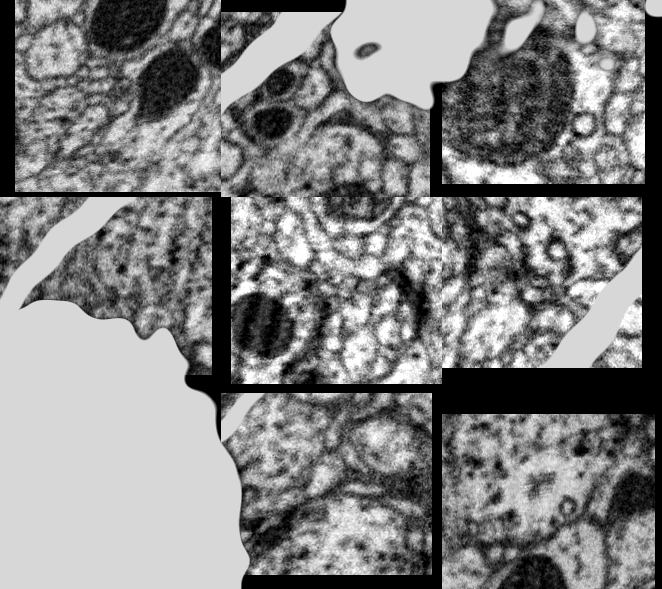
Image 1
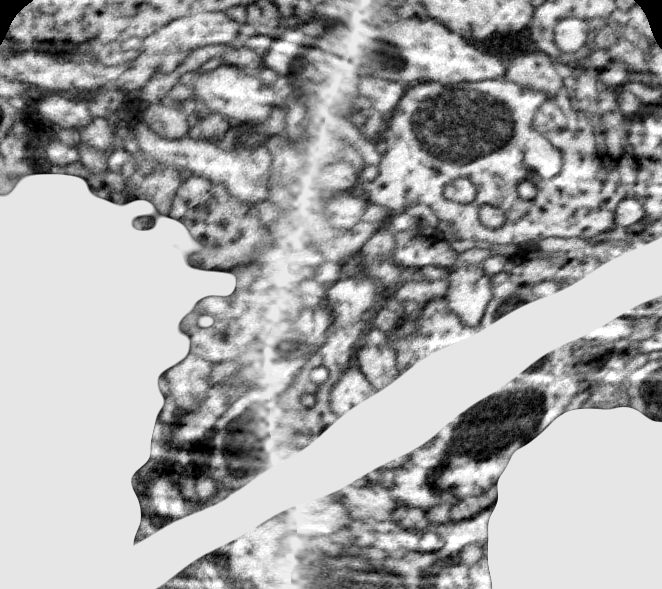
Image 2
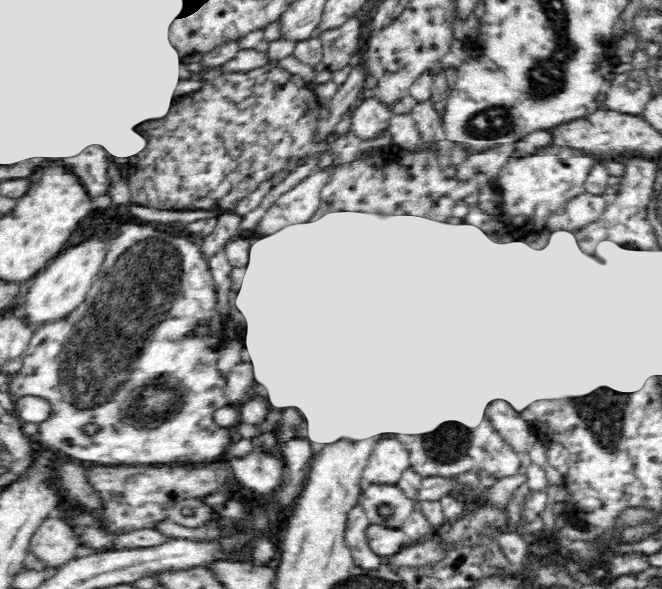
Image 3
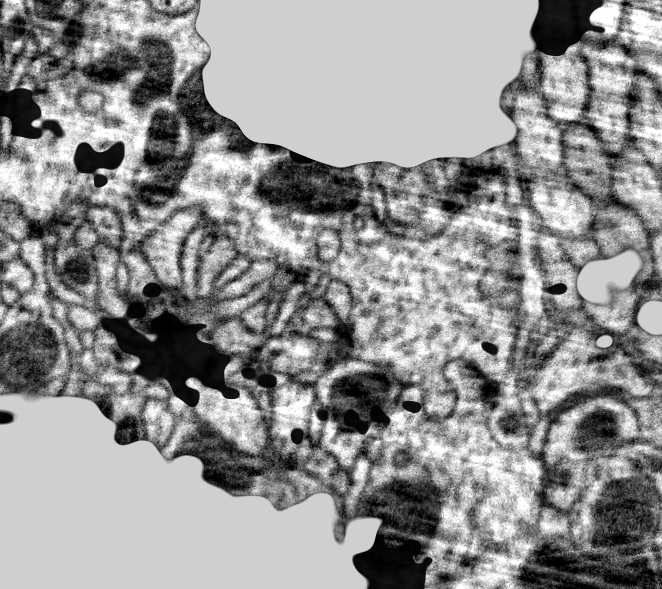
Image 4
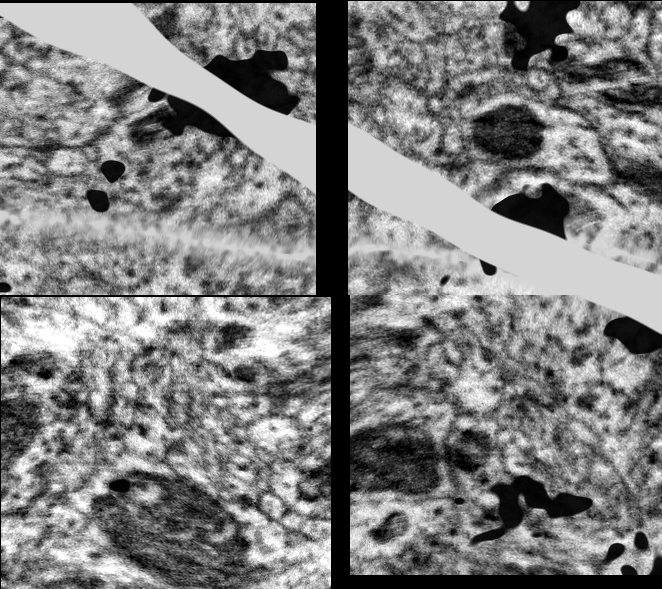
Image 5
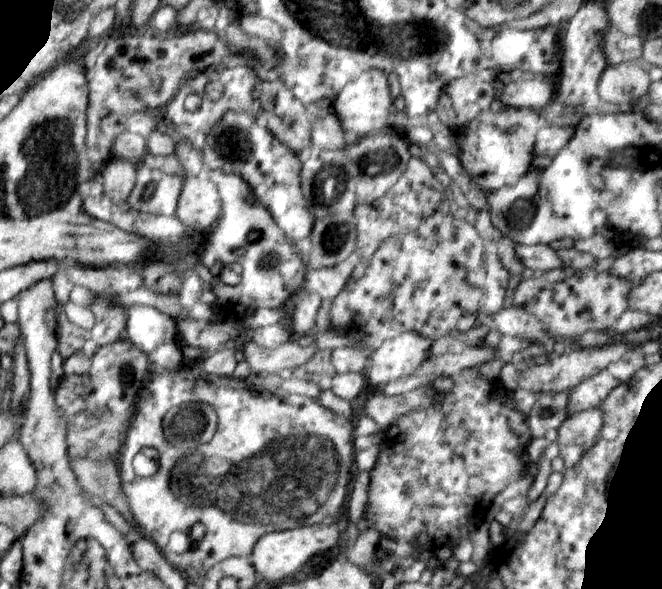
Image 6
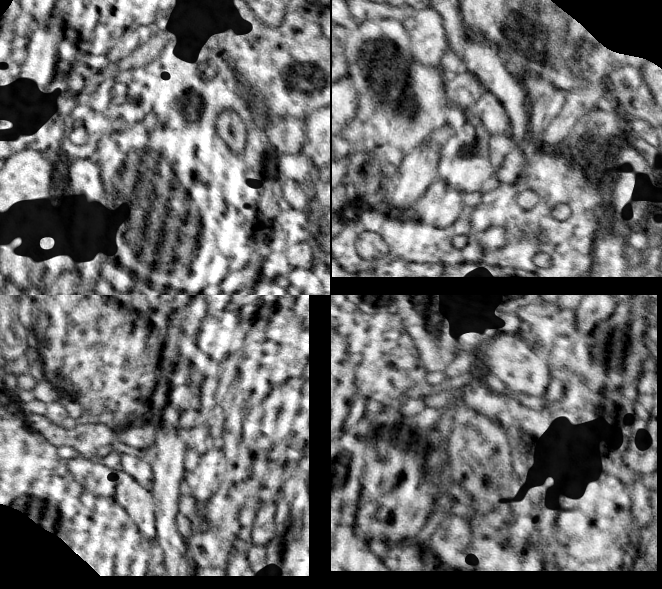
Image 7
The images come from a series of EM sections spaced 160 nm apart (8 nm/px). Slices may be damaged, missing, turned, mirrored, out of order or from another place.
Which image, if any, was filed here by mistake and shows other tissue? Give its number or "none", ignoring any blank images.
4

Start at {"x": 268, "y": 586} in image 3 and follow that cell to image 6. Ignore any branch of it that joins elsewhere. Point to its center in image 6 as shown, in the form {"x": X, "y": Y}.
{"x": 78, "y": 584}

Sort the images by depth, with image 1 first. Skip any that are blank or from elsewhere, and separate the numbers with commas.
1, 5, 2, 7, 6, 3

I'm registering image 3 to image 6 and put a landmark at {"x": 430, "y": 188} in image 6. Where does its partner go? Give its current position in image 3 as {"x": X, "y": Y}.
{"x": 464, "y": 218}

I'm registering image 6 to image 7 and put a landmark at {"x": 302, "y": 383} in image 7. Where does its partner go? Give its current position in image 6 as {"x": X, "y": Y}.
{"x": 440, "y": 264}

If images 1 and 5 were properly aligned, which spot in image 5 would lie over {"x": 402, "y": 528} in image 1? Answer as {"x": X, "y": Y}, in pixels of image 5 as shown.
{"x": 655, "y": 358}

